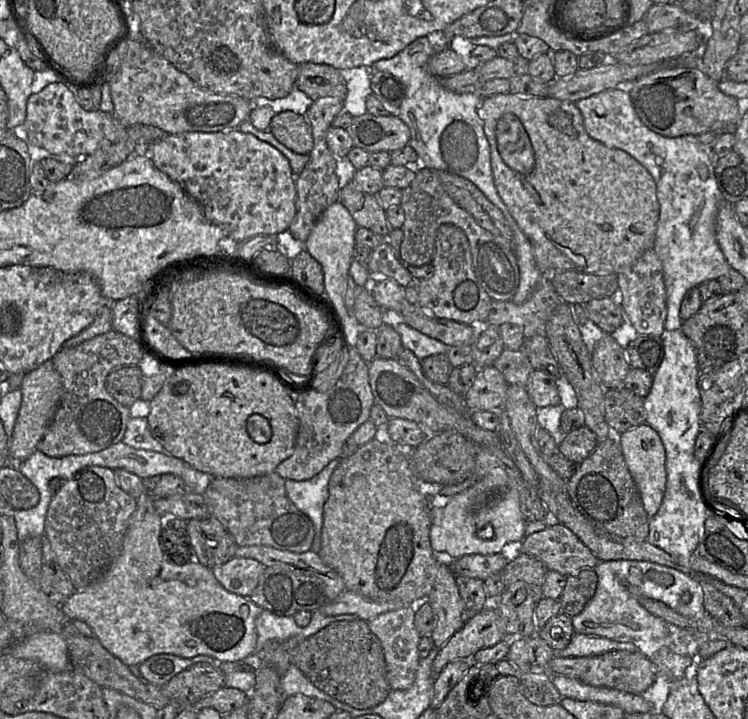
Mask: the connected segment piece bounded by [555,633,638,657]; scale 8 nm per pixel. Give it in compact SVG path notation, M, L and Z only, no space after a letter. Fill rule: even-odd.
M575 633L567 647L555 651L555 654L559 657L586 657L604 654L612 650L638 651L638 648L632 641L617 641L595 635Z

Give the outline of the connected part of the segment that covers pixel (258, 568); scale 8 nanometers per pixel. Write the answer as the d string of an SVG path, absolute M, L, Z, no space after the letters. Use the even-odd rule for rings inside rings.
M233 557L212 568L218 582L229 592L248 597L258 584L265 566L252 558Z

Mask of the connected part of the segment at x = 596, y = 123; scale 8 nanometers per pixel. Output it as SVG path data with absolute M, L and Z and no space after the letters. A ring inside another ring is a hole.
M613 88L575 102L584 120L587 134L608 148L620 149L635 158L653 177L657 186L660 215L653 250L663 266L667 293L667 317L665 330L681 329L680 306L687 291L707 280L718 279L731 266L727 262L716 238L716 217L722 202L721 192L715 177L715 160L718 156L703 145L697 136L664 137L648 129L636 114L630 94L626 89Z

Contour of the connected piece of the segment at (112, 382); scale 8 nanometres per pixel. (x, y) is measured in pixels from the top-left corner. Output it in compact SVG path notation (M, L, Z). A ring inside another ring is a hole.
M138 366L121 367L106 377L106 390L121 405L134 408L139 404L143 379Z

